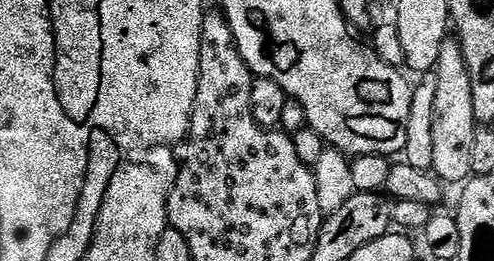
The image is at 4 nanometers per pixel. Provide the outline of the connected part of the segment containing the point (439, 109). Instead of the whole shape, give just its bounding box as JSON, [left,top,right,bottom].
[433,39,477,183]

